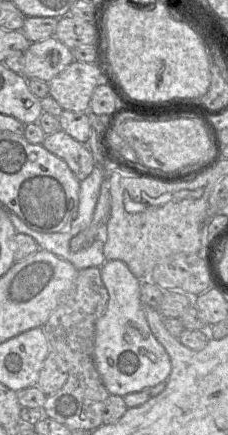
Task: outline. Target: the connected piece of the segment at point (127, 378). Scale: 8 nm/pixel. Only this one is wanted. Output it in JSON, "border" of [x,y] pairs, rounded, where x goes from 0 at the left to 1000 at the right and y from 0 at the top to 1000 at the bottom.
{"border":[[[465,598],[439,628],[478,676],[465,715],[417,747],[412,830],[452,885],[478,906],[544,913],[728,876],[750,828],[649,747],[618,692],[618,644],[526,598]]]}

